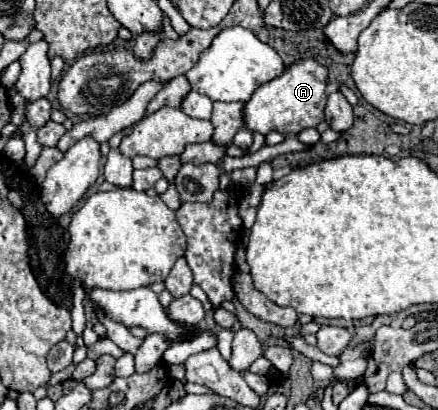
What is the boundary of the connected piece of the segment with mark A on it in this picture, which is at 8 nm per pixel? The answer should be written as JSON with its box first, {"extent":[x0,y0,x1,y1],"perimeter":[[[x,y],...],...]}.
{"extent":[243,59,327,135],"perimeter":[[[305,59],[299,63],[293,63],[281,77],[275,77],[275,81],[269,81],[267,85],[261,85],[251,99],[243,107],[243,123],[253,133],[267,135],[271,131],[283,133],[283,135],[297,135],[301,129],[317,127],[325,119],[325,85],[327,85],[327,69],[319,65],[313,59]]]}

